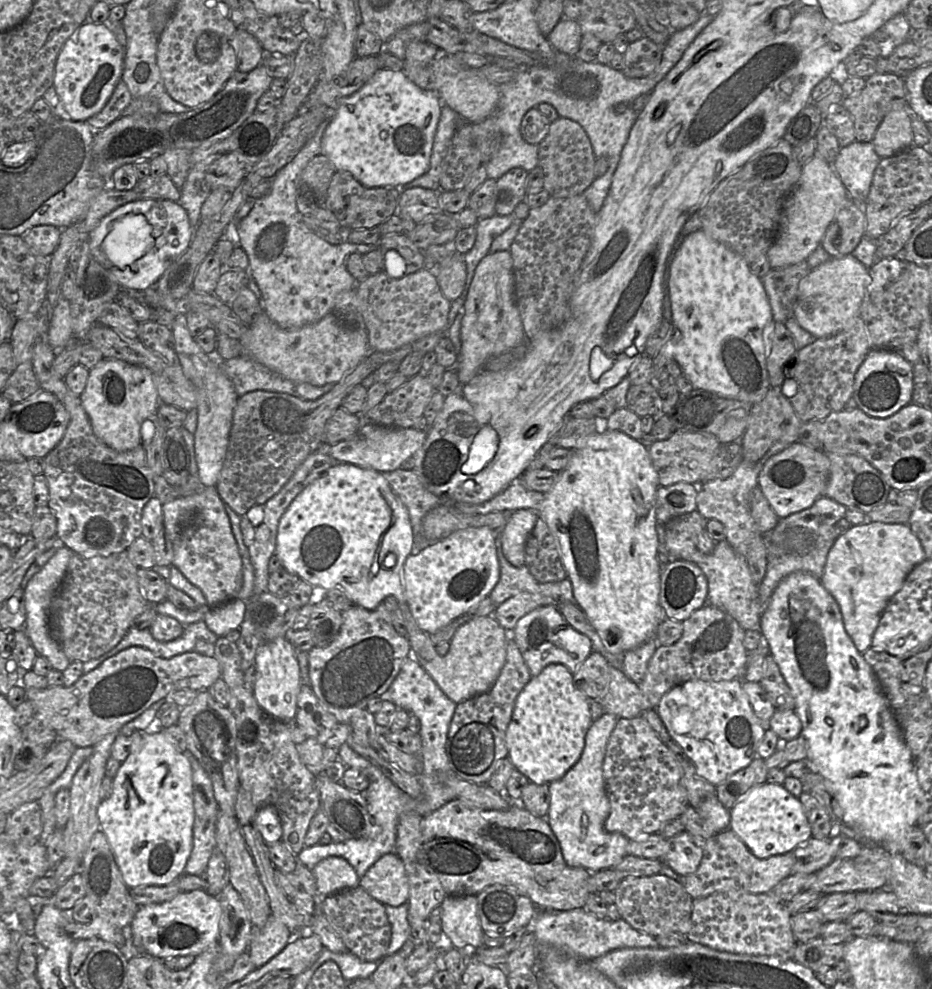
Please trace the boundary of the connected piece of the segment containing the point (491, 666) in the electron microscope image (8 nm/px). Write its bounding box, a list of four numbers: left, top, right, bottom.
[400,602,510,703]

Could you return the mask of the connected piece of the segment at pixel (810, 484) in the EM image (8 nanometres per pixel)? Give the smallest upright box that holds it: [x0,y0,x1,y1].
[758,441,830,519]

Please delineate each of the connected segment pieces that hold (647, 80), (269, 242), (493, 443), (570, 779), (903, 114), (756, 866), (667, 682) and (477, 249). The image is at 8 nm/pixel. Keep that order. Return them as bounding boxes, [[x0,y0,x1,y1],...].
[[487,12,714,214],[237,108,378,329],[463,427,498,474],[546,712,629,873],[871,108,913,158],[680,829,795,899],[639,605,748,710],[463,214,517,289]]

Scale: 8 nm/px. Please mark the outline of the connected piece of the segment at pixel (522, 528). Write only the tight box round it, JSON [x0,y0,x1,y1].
[500,509,538,567]

